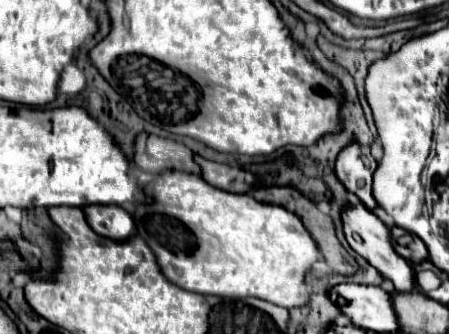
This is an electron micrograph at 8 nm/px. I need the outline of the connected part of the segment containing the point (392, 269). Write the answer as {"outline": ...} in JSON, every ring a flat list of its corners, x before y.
{"outline":[[361,203,359,205,347,205,341,211,341,223,343,223,345,239,351,245,351,249,355,253,359,253,363,259,367,259,369,265,373,265,385,279,389,279,395,285,395,291,411,291,411,289,415,289,415,273,413,273,411,265,393,251,389,229,383,225,383,221,377,215,373,215]]}

